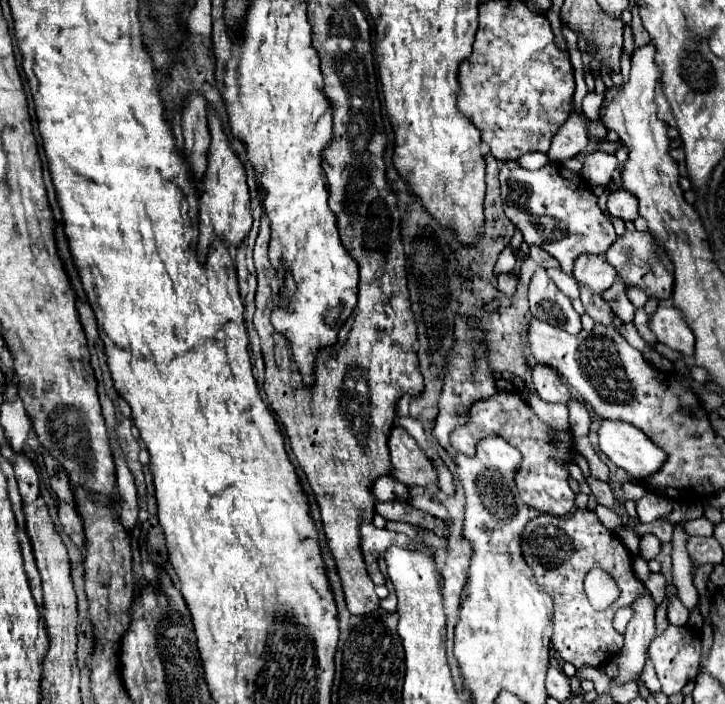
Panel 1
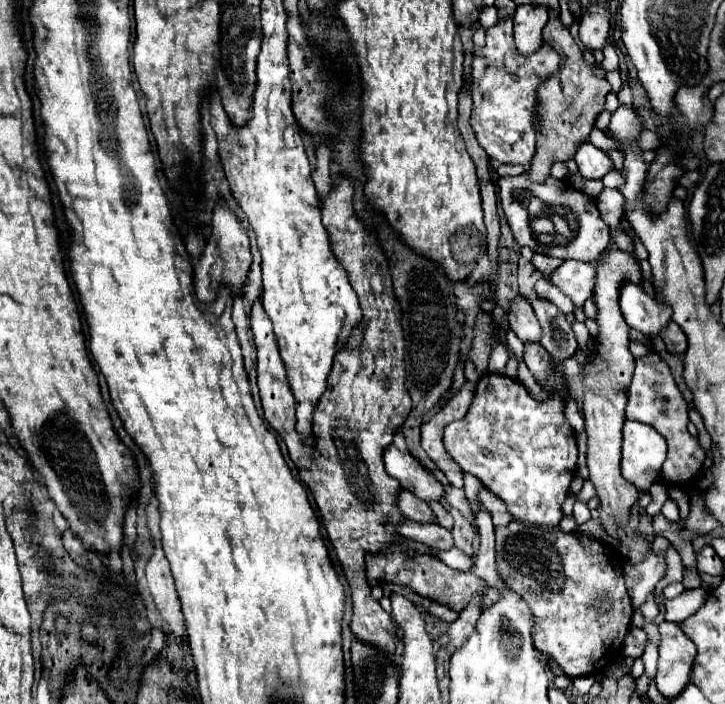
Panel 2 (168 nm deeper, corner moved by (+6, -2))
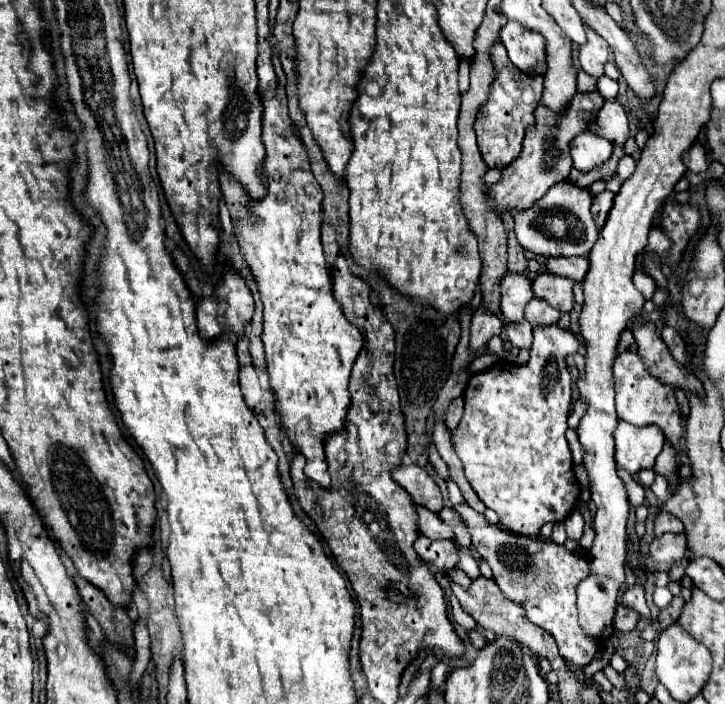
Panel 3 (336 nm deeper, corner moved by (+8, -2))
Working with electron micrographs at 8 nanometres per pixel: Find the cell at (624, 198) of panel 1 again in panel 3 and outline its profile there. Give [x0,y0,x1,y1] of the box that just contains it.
[592,191,614,229]

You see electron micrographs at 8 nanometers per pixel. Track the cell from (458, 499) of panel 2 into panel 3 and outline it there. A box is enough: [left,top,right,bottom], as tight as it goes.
[454,503,598,667]

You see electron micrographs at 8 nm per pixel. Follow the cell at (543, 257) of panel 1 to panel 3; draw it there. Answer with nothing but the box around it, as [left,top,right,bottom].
[546,257,588,283]

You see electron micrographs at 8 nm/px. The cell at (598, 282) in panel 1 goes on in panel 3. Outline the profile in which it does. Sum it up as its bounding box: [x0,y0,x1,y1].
[532,273,574,313]

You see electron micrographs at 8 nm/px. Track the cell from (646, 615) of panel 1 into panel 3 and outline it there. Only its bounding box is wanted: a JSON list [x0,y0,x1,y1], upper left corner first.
[650,531,686,563]

